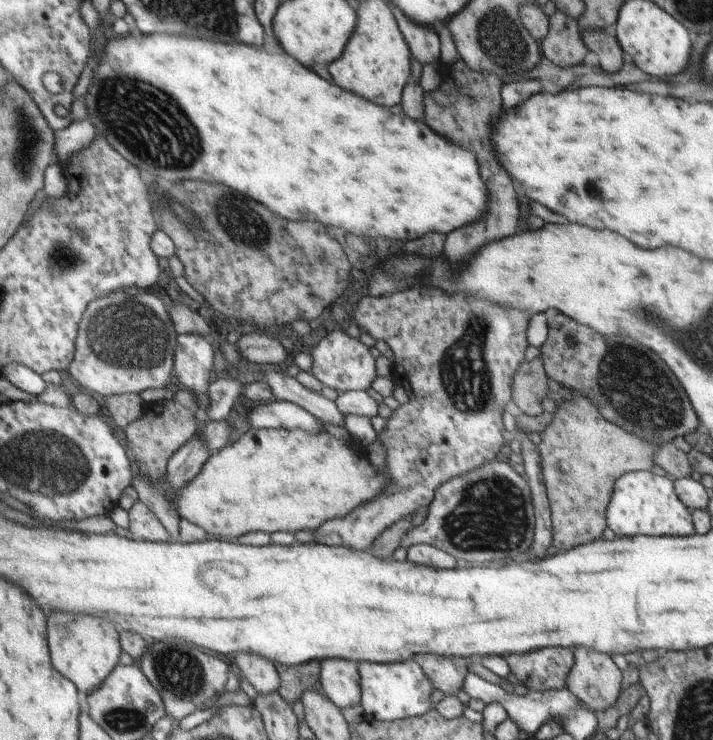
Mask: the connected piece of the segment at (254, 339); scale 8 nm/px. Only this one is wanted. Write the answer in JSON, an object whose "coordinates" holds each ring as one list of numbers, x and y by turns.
{"coordinates":[[267,333,244,334,238,339,235,346,247,362,254,364,281,364,287,360,285,345]]}

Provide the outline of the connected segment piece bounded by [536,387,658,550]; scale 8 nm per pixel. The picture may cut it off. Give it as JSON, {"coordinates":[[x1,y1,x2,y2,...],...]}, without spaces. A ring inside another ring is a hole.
{"coordinates":[[566,387,564,390,567,394,559,404,555,403,551,422,539,433,541,441,536,446,541,456,543,484,549,502,551,544,557,550,569,550,567,544,582,545,599,539,606,527,604,516,613,482,621,474,649,470,658,449,657,444,635,438,635,434,627,434,605,422,597,408,579,392,567,390],[557,532,561,536,557,536]]}

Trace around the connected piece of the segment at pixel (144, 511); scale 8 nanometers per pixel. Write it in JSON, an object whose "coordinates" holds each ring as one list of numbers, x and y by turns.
{"coordinates":[[138,500,128,511,130,528,126,533,143,540,172,542,172,534,163,526,159,516,143,501]]}

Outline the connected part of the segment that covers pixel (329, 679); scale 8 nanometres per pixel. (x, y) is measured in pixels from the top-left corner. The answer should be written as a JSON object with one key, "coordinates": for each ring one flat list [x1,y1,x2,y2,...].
{"coordinates":[[319,660,320,673,318,689,329,698,337,708,359,704,358,666,347,660]]}

